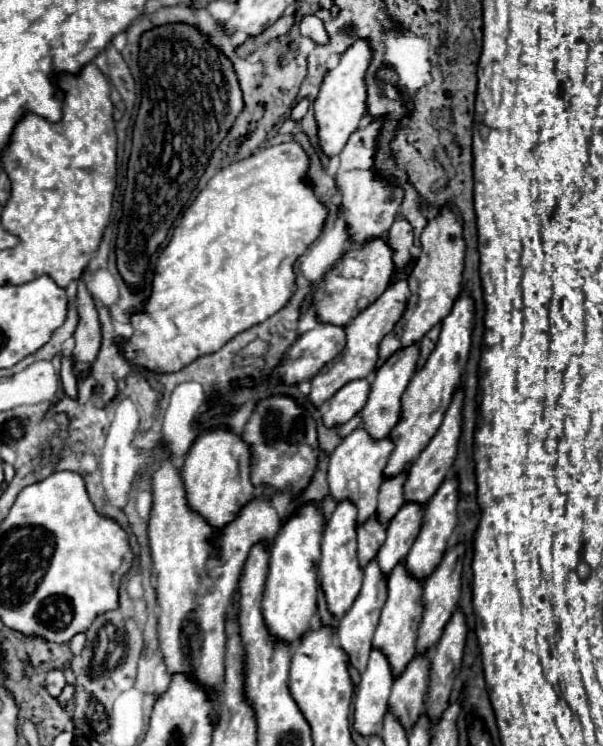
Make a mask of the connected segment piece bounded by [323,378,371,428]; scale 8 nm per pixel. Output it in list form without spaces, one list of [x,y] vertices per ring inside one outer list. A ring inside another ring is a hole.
[[[367,378],[361,380],[353,380],[349,384],[345,384],[341,390],[335,392],[335,396],[331,398],[331,408],[329,412],[323,414],[323,422],[325,426],[339,426],[343,422],[347,422],[349,418],[353,418],[357,412],[361,412],[361,408],[365,406],[367,398],[371,392],[371,382]]]

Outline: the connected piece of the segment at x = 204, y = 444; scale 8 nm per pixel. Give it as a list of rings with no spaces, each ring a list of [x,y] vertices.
[[[215,428],[199,434],[191,444],[185,464],[183,482],[187,490],[187,504],[199,512],[215,530],[223,528],[235,518],[235,512],[255,494],[255,486],[249,478],[249,444],[227,428]]]

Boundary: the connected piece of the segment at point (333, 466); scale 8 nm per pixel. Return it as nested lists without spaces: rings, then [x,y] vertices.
[[[357,428],[341,440],[341,444],[333,450],[333,454],[329,458],[327,476],[329,476],[331,494],[333,494],[335,502],[341,502],[347,498],[357,506],[357,510],[359,510],[357,524],[367,520],[367,516],[371,516],[371,512],[377,512],[377,496],[379,496],[379,486],[383,482],[383,470],[385,470],[387,460],[393,454],[393,450],[395,450],[395,444],[393,444],[391,436],[373,440],[365,428]]]

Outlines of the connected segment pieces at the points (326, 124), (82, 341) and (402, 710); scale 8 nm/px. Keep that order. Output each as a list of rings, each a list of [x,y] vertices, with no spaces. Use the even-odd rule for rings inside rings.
[[[359,38],[341,58],[341,62],[327,72],[319,98],[315,100],[315,118],[319,122],[319,144],[327,156],[339,154],[349,136],[359,128],[359,122],[367,114],[367,68],[373,60],[373,50],[367,38]]]
[[[85,276],[77,280],[75,304],[77,304],[77,314],[79,314],[79,324],[75,330],[75,350],[73,350],[75,370],[77,374],[87,374],[87,364],[91,364],[91,360],[95,360],[99,352],[101,326],[97,320],[95,302],[85,286]]]
[[[415,654],[413,660],[407,664],[403,674],[395,680],[389,710],[395,712],[399,722],[411,730],[419,714],[423,712],[423,702],[429,686],[429,658],[427,654]]]

